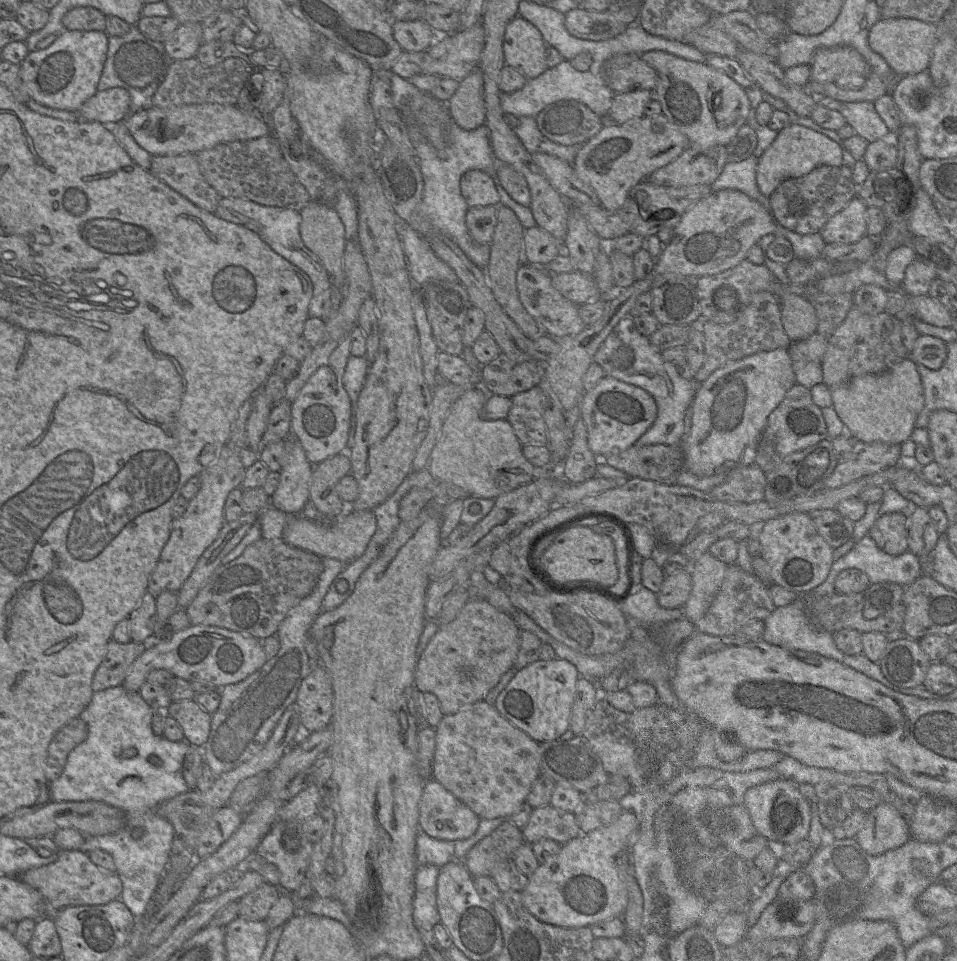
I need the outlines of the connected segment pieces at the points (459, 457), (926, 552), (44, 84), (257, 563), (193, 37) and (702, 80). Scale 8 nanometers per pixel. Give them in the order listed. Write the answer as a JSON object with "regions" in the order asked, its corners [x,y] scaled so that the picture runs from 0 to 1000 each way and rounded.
{"regions":[[[[504,402],[491,403],[475,417],[463,440],[461,454],[451,468],[446,487],[459,503],[476,505],[488,511],[492,517],[518,519],[527,513],[556,502],[560,497],[561,488],[546,473],[546,463],[530,436],[503,435],[510,410]]],[[[955,528],[950,533],[949,572],[958,580],[971,580],[981,559],[970,531]]],[[[65,32],[49,50],[34,52],[21,67],[25,92],[38,106],[61,114],[80,116],[102,95],[113,53],[114,37],[107,32]]],[[[271,561],[237,587],[230,587],[203,624],[192,634],[199,650],[219,650],[251,658],[270,666],[287,662],[292,650],[315,623],[330,611],[338,593],[336,581],[300,566],[296,561]]],[[[210,24],[188,26],[171,44],[173,54],[182,63],[204,59],[211,47]]],[[[690,52],[674,54],[670,57],[670,61],[687,75],[683,101],[691,108],[692,119],[717,140],[721,151],[731,155],[740,155],[751,151],[760,153],[773,132],[781,127],[785,109],[780,93],[757,75],[743,70],[739,66],[717,62]]]]}

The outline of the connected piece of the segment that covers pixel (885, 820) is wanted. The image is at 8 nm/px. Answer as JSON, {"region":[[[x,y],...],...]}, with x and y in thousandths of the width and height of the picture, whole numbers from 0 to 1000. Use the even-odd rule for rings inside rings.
{"region":[[[924,835],[905,845],[905,852],[893,870],[897,878],[910,890],[933,884],[951,872],[948,852]]]}

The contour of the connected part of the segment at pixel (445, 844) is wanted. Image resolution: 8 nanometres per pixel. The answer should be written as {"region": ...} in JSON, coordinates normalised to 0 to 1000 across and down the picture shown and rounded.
{"region":[[[439,865],[435,877],[435,893],[438,900],[462,902],[474,895],[474,876],[459,874]]]}

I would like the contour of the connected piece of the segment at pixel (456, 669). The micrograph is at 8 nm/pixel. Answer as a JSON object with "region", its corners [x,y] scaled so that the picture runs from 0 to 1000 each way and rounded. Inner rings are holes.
{"region":[[[492,621],[472,647],[458,652],[444,676],[437,683],[434,715],[440,721],[455,723],[464,744],[474,743],[487,734],[507,728],[522,706],[537,693],[543,673],[543,656],[531,639],[503,621]]]}

